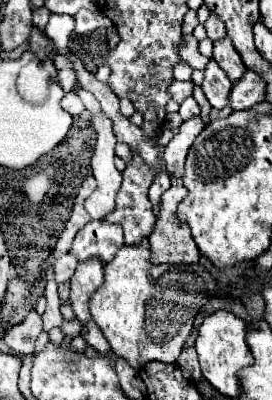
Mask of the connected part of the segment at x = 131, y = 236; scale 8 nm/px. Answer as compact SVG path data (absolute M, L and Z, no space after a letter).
M134 153L132 163L124 169L124 181L122 181L122 187L118 189L118 195L116 195L116 207L114 207L114 211L110 215L104 215L104 221L122 225L122 229L124 229L124 243L128 243L128 245L140 243L142 237L148 237L150 231L154 231L156 215L152 213L152 203L148 199L148 189L150 189L154 177L156 177L156 171L152 167L148 167Z

